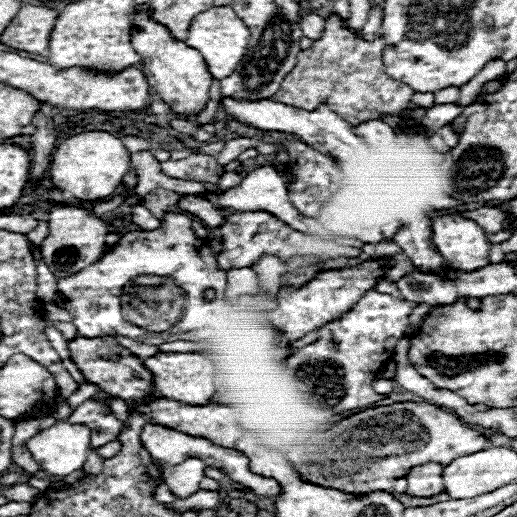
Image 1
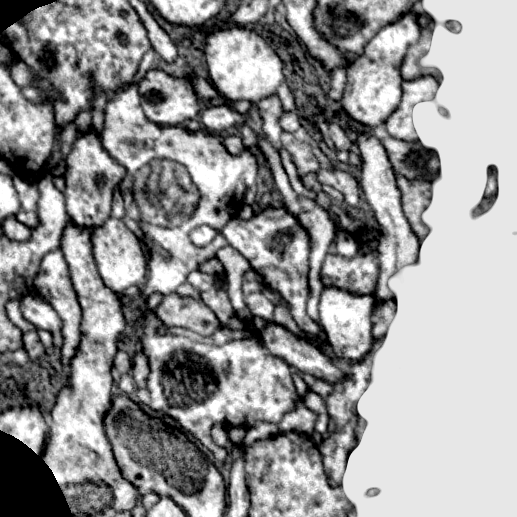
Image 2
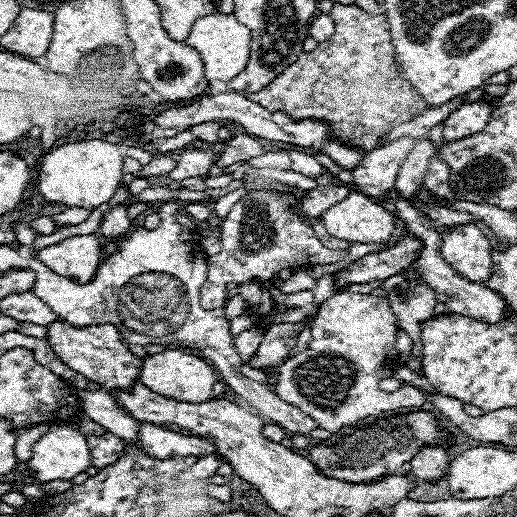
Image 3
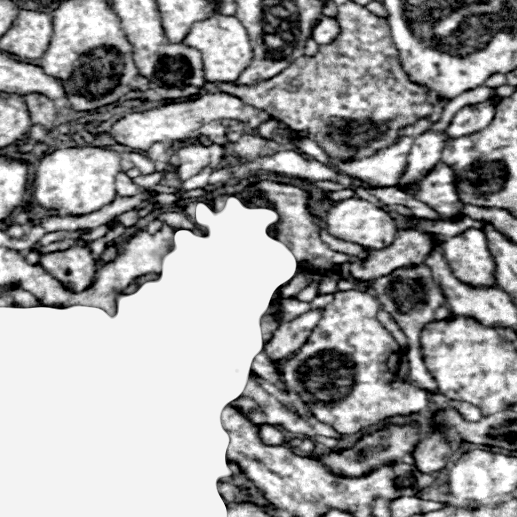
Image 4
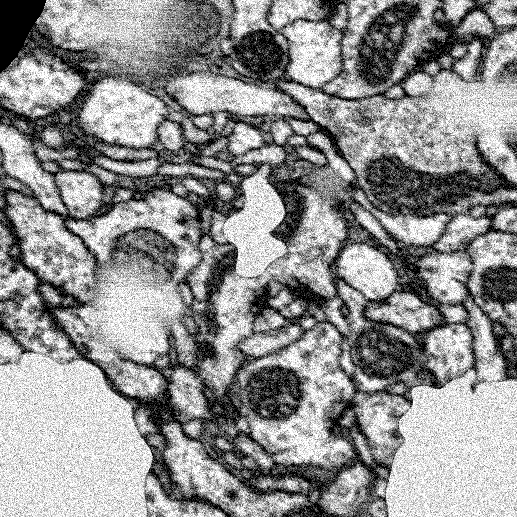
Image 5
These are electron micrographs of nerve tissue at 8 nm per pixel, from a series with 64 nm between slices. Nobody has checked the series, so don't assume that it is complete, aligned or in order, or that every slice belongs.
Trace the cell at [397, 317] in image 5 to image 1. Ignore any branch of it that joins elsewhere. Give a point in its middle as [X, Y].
[333, 292]

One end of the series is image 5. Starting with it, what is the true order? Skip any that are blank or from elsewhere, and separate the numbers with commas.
5, 4, 3, 2, 1

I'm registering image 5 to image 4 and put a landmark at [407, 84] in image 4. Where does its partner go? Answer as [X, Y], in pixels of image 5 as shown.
[467, 163]

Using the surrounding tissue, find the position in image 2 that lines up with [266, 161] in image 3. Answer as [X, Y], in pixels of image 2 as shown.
[345, 213]

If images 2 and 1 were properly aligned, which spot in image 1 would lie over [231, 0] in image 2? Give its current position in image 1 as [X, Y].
[24, 144]

